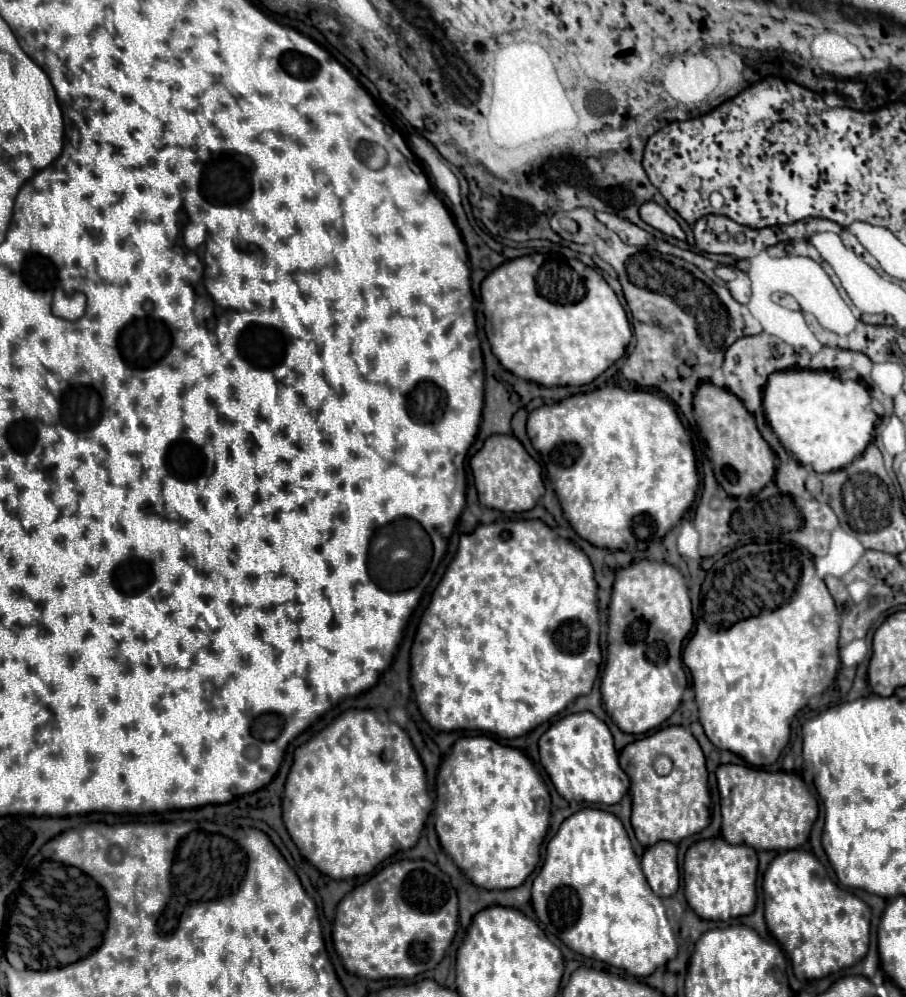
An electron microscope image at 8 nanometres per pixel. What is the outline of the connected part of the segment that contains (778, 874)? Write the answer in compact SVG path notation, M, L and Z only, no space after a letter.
M803 850L779 852L763 876L765 922L791 958L799 980L815 980L853 966L867 954L869 906L831 880L825 866Z

